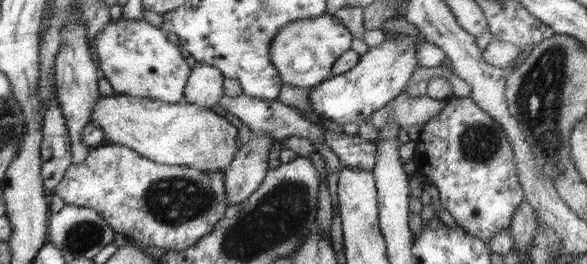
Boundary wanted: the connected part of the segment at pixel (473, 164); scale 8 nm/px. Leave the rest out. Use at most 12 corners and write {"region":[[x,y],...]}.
{"region":[[452,96],[412,159],[482,241],[525,194],[501,126]]}

